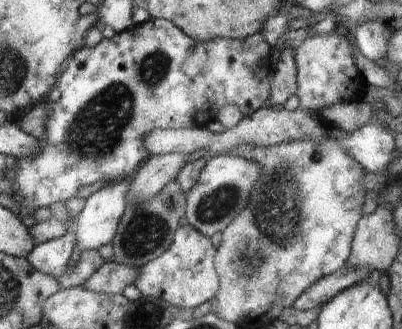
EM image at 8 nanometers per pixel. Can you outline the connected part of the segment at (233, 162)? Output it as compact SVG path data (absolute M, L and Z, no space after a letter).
M218 154L207 158L197 182L186 192L187 222L206 237L224 231L246 206L250 191L257 186L260 166L256 162L231 155Z

